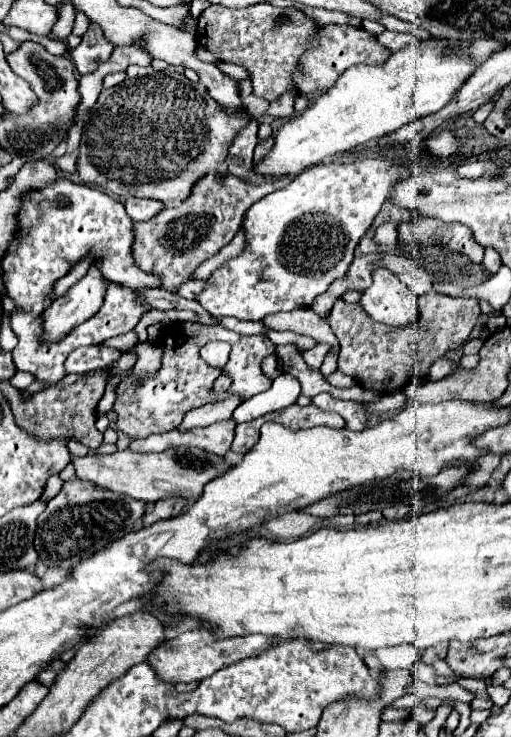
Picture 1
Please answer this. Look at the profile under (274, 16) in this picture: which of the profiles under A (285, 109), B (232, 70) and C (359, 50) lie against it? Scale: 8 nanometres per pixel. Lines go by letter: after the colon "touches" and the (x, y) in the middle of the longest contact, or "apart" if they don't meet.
A: touches (282, 94)
B: touches (238, 65)
C: touches (300, 58)

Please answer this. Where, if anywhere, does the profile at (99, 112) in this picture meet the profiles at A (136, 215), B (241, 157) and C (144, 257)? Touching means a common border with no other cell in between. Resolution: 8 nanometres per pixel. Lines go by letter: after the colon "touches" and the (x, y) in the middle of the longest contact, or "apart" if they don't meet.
A: touches (145, 198)
B: touches (232, 140)
C: touches (192, 188)

